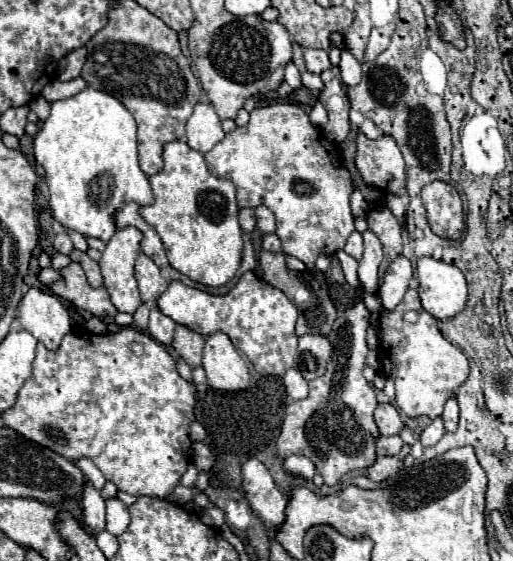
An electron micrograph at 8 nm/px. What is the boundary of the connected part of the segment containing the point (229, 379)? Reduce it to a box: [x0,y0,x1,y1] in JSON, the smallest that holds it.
[203,332,251,392]

